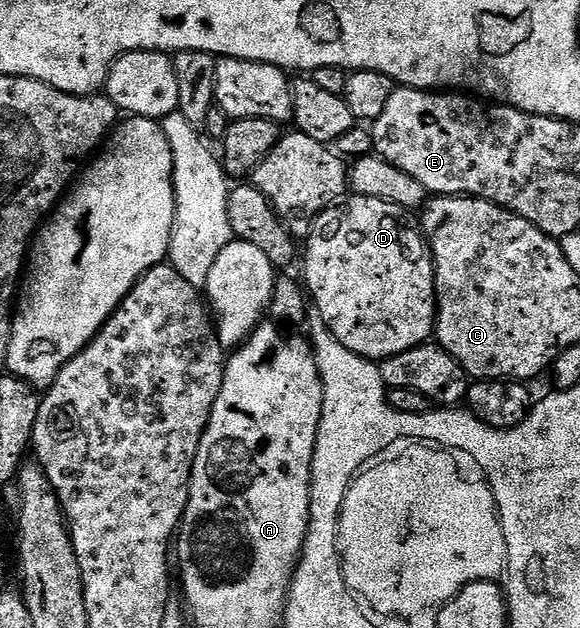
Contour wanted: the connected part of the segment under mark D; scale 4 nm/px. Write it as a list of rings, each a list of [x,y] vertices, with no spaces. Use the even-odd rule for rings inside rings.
[[[357,195],[349,198],[343,205],[333,205],[327,211],[312,222],[312,230],[306,236],[308,248],[303,248],[302,263],[304,259],[304,279],[303,286],[310,296],[311,306],[316,306],[319,322],[328,328],[346,349],[358,353],[363,359],[373,361],[383,361],[394,357],[398,353],[406,353],[406,349],[425,346],[433,338],[436,329],[436,266],[432,264],[432,248],[421,228],[412,224],[413,212],[407,207],[399,207],[393,203],[387,203],[374,197]]]

